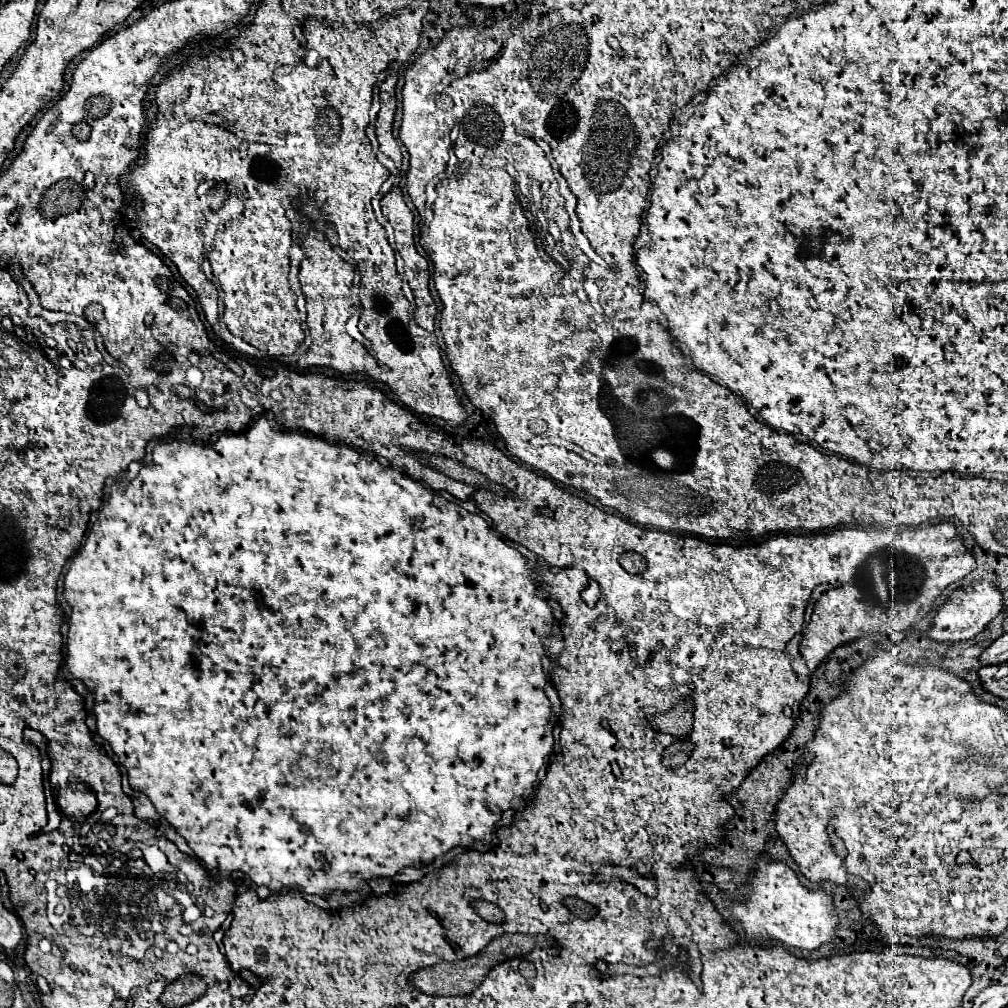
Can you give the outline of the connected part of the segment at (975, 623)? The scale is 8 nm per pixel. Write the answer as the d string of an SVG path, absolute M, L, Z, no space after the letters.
M973 581L967 587L961 587L949 595L949 599L937 609L933 619L933 629L927 631L935 641L965 641L979 635L1003 609L1003 595L995 583Z

